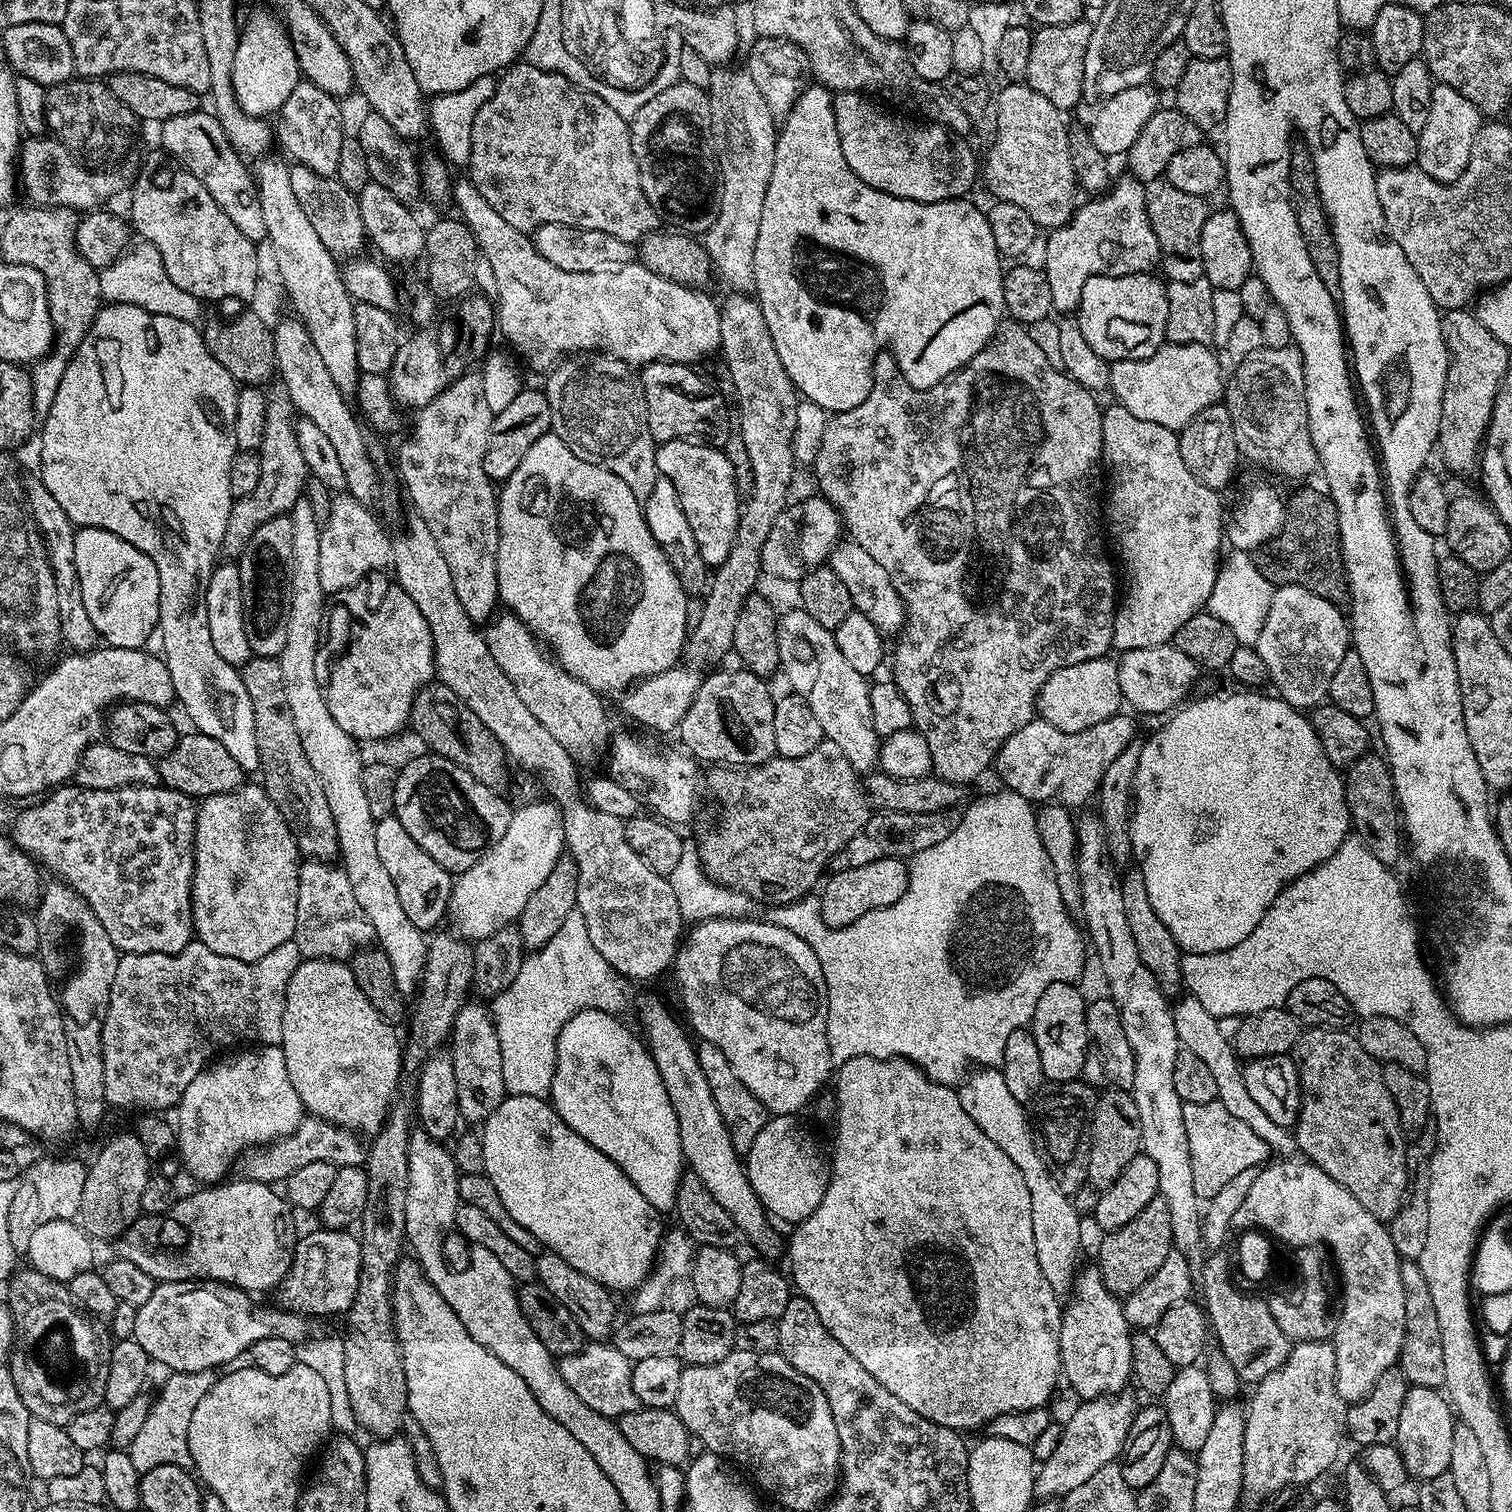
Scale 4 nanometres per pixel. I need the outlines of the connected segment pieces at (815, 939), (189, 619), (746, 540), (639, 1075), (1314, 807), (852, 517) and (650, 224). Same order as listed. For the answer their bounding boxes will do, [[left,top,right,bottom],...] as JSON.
[[767,790,1086,1086],[39,303,260,774],[683,291,798,670],[550,1008,686,1214],[1132,690,1352,952],[814,322,1118,786],[466,62,662,245]]

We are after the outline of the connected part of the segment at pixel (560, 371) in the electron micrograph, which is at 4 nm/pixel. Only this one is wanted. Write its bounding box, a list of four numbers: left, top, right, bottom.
[542,352,658,482]

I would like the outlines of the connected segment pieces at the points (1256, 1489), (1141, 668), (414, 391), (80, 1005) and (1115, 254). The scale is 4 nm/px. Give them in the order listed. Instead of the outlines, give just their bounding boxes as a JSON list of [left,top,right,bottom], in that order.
[[1242,1340,1348,1502],[1116,642,1198,716],[386,294,494,410],[34,882,121,1018],[1042,179,1160,314]]

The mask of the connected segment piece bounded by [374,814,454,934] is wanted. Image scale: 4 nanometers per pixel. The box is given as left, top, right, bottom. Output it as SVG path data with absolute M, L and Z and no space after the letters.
M394 814L376 821L374 839L378 846L378 858L382 858L382 866L386 866L386 874L390 874L394 890L398 890L398 902L402 902L406 918L410 918L410 922L414 922L414 926L418 926L422 933L428 934L439 929L440 919L443 921L448 914L453 873L434 862L434 858L430 858L430 854L426 854L426 850L418 846L418 842L410 838L406 826L402 826L402 822L398 822Z

